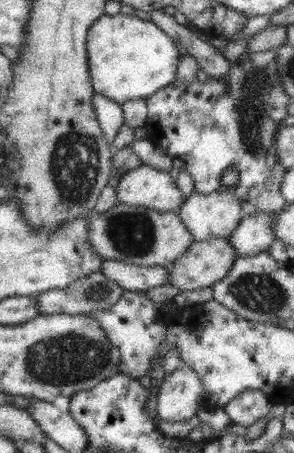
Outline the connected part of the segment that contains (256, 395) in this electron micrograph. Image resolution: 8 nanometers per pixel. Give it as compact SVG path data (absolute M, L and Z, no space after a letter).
M244 390L232 398L223 409L230 420L240 426L249 427L269 414L273 401L261 390Z

